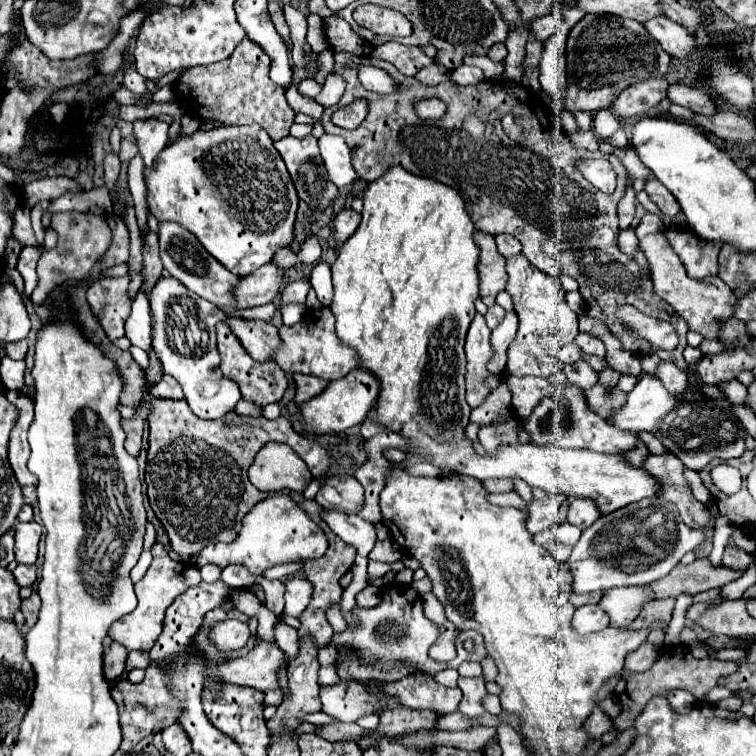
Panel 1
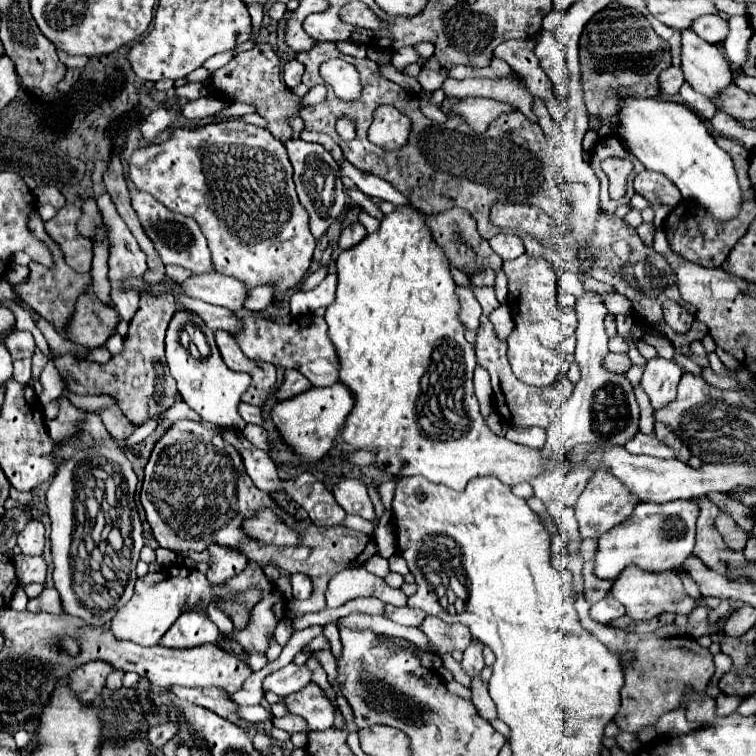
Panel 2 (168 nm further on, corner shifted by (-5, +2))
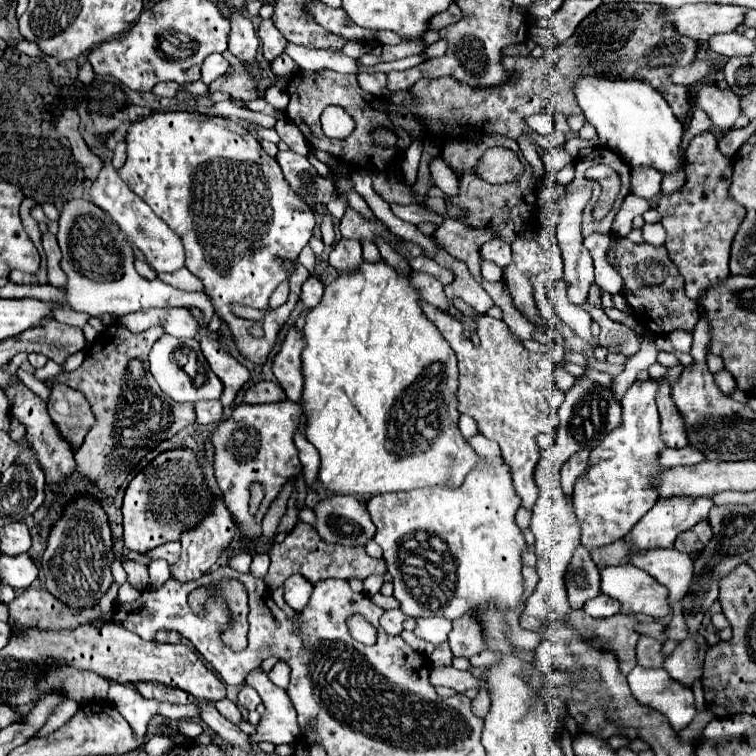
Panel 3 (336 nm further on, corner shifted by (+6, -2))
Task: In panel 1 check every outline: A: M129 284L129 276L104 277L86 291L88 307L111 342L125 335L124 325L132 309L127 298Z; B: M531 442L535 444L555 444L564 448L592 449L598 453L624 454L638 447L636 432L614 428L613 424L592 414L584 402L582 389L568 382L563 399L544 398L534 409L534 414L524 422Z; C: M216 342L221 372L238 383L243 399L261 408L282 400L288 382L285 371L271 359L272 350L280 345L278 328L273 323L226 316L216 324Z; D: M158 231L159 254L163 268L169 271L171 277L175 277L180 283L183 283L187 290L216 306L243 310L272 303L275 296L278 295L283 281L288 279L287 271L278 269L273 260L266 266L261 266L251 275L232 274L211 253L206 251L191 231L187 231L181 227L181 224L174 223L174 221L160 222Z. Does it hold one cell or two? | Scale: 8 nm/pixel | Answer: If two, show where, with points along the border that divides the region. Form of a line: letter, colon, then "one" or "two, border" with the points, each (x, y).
A: one
B: one
C: two, border (224, 320), (231, 334), (253, 358), (259, 361), (271, 362)
D: two, border (240, 276), (231, 290), (231, 297), (236, 308)

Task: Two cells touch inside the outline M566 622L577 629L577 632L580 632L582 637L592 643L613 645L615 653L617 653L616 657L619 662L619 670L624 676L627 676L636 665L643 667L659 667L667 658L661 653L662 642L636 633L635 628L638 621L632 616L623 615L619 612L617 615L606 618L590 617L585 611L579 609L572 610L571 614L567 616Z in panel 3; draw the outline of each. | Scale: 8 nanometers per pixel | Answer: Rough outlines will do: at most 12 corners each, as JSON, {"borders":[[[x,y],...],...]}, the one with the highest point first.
{"borders":[[[572,610],[566,622],[592,643],[613,645],[624,676],[637,665],[638,621]],[[640,635],[637,665],[659,667],[667,658],[662,642]]]}

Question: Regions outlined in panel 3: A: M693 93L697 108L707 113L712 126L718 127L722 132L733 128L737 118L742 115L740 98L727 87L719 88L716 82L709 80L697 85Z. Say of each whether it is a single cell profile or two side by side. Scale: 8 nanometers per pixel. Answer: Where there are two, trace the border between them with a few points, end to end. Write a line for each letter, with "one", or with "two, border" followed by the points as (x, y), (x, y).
A: one

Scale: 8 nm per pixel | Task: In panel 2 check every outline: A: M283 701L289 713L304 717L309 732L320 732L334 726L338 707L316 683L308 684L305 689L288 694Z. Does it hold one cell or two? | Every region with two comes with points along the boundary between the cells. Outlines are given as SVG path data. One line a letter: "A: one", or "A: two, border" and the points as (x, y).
A: one

